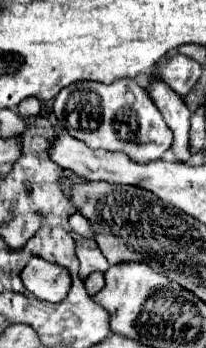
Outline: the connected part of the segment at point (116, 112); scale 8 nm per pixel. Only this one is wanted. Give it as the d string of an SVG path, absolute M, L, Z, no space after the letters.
M118 79L110 85L98 81L78 81L68 85L54 99L54 115L72 137L84 141L88 147L122 151L138 163L160 159L174 141L172 129L164 123L146 89L134 79Z

